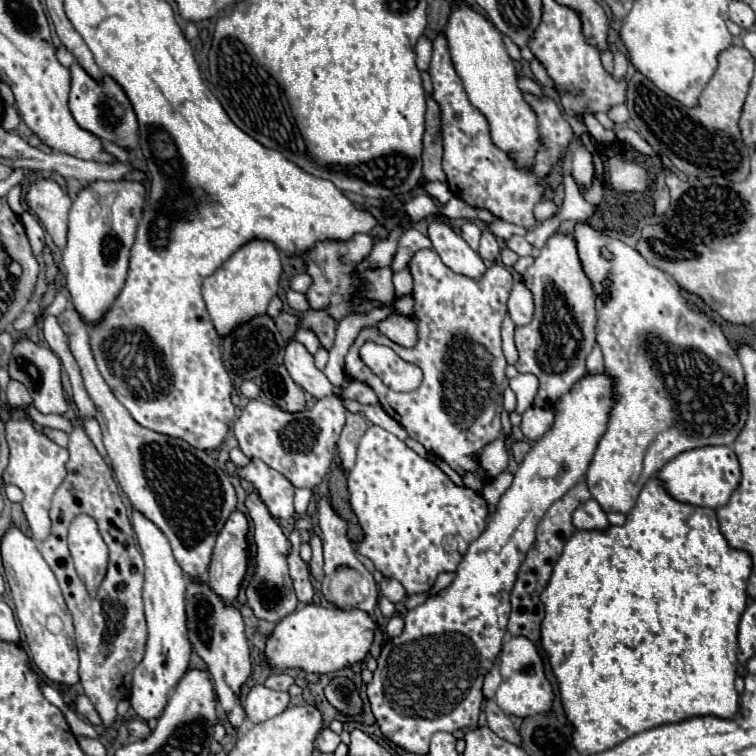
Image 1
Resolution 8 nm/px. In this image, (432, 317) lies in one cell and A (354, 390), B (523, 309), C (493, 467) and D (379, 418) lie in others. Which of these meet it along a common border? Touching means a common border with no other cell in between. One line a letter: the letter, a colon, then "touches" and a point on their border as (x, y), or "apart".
A: touches (369, 387)
B: touches (508, 297)
C: touches (481, 452)
D: touches (393, 418)

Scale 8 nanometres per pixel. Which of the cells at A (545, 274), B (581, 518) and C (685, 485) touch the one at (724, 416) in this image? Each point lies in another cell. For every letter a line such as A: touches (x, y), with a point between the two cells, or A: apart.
A: touches (590, 284)
B: touches (599, 504)
C: touches (691, 449)

